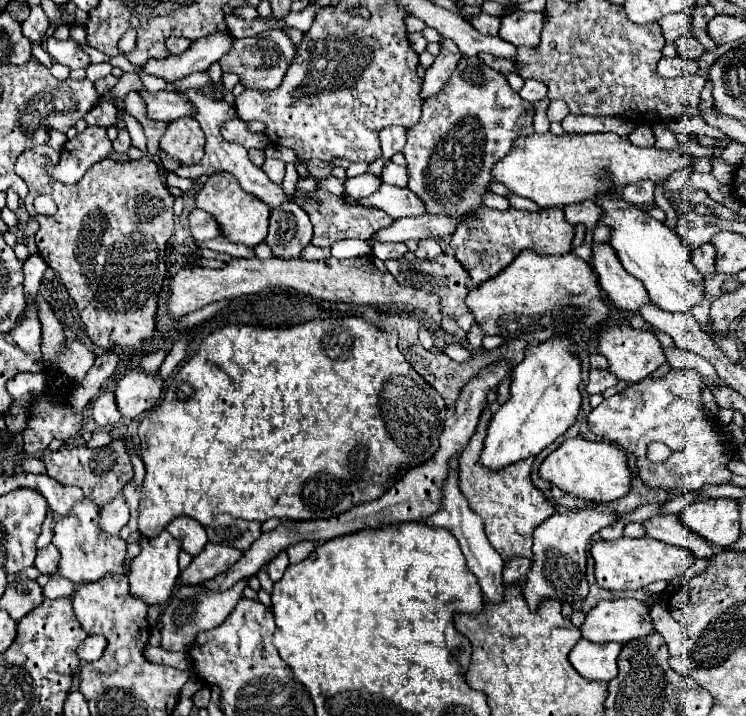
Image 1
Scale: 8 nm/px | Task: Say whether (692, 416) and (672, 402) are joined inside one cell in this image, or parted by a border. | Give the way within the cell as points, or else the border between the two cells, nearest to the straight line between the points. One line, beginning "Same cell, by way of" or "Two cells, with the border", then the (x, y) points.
Same cell, by way of (683, 411)

